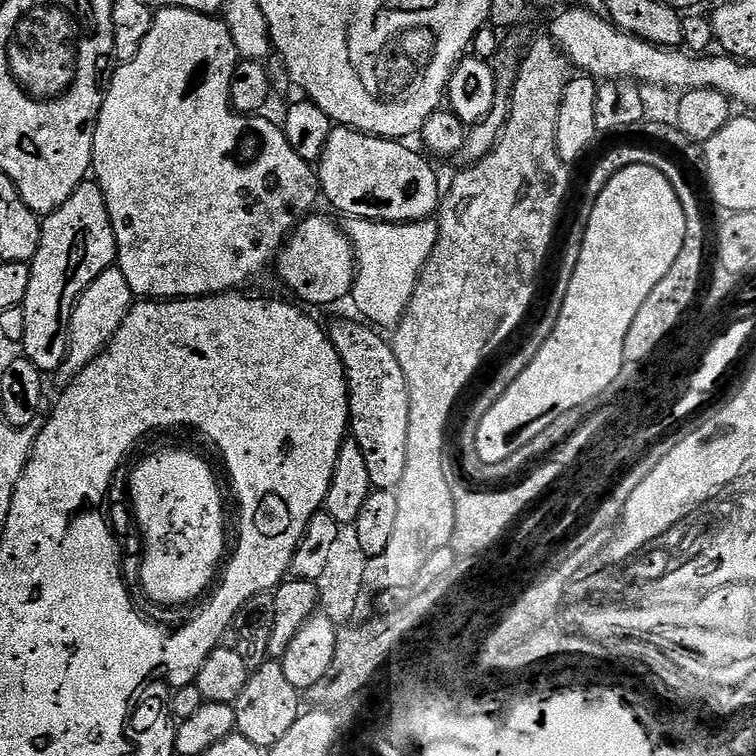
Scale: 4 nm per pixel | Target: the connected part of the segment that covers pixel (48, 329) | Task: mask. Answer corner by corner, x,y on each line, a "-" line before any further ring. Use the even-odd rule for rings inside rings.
85,178
83,182
66,198
66,202
57,212
43,217
40,229
40,245
38,254
32,259
30,265
30,290
26,290
23,302
24,317
26,318
26,334
22,345
23,355
42,374
59,373
64,360
68,357
68,331
72,311
76,307
78,298
102,274
102,270
116,264
116,239
110,222
110,214
106,210
106,198
97,186
95,179

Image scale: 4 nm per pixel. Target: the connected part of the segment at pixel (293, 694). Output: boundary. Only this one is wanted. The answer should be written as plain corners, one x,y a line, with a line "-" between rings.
265,662
249,675
246,686
242,686
242,694
238,694
234,705
236,731
242,734
242,738
250,738
254,746
261,750
269,750
289,733
290,726
300,717
300,696
301,689
295,688
287,680
283,663

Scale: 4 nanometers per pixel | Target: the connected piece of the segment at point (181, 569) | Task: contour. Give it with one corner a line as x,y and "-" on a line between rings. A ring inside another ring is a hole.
168,448
165,452
156,452
146,457
133,470
128,480
128,492
132,495
132,512
136,515
136,524
144,535
140,584
145,594
156,604
188,604
200,595
203,597
213,587
218,569
225,559
224,496
220,493
220,484
211,466
196,452
187,452
184,448

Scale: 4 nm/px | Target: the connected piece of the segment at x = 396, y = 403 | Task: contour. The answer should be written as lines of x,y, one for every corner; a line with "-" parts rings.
336,320
326,328
332,345
342,358
348,379
350,436
358,442
362,458
366,458
373,489
395,490
406,471
406,433
410,430
406,374
402,374
402,366
398,366
391,343
383,340
375,327
356,320

